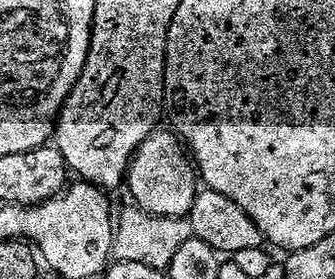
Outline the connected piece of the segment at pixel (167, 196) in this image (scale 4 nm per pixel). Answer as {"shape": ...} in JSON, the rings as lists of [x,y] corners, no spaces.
{"shape":[[[155,129],[134,152],[129,167],[126,168],[125,186],[130,186],[133,202],[141,211],[149,215],[182,217],[187,214],[194,200],[196,190],[196,168],[191,156],[184,150],[173,130]]]}

